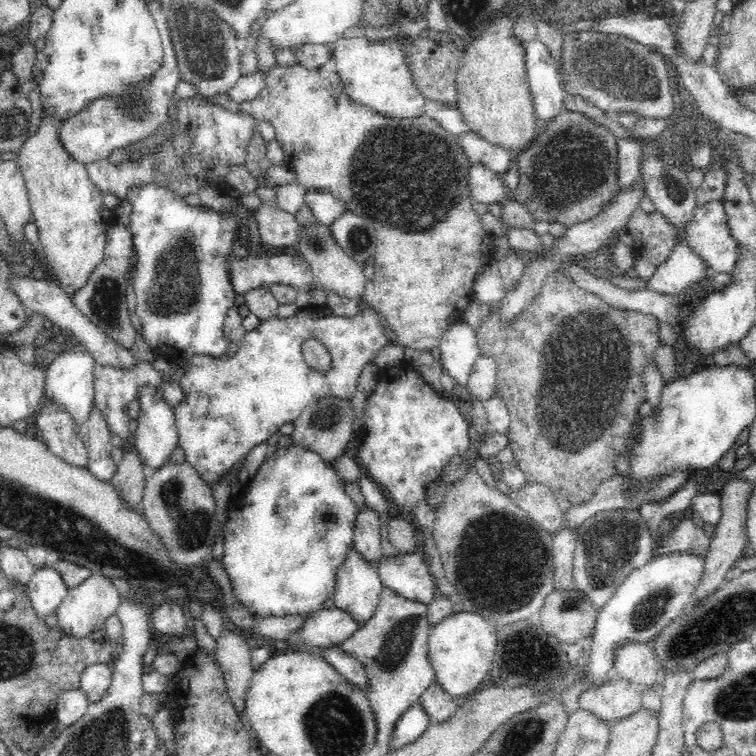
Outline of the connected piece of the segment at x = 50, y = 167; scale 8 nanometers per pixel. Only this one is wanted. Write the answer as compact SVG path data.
M42 114L37 131L16 152L15 159L25 178L27 195L31 204L31 214L40 231L41 247L44 260L48 262L50 273L56 275L56 280L70 296L81 290L90 279L90 274L102 262L105 252L106 231L117 222L115 211L104 205L104 193L91 181L87 165L76 162L61 146L58 140L62 121Z

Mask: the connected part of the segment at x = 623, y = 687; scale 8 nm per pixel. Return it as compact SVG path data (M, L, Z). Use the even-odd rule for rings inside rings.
M613 676L607 683L598 687L589 687L584 691L579 699L579 708L588 710L598 719L602 719L610 724L618 720L632 717L643 706L643 695L632 688L630 681L625 678Z

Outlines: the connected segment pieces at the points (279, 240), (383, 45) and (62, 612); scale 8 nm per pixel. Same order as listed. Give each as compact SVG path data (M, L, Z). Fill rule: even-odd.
M274 201L262 203L256 210L261 243L273 247L289 247L298 242L299 222L295 214L284 212Z
M366 35L355 38L340 38L332 44L332 58L336 62L336 72L342 79L348 96L361 105L369 106L388 118L416 118L424 115L427 98L412 82L411 74L404 62L403 50L397 38L380 41L370 40Z
M92 574L90 578L81 582L78 586L69 589L56 611L57 626L61 628L65 636L86 638L95 630L103 630L104 620L117 612L121 599L122 594L111 579L104 574Z

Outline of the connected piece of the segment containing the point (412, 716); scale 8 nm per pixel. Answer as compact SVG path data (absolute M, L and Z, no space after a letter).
M420 702L416 703L405 712L396 724L395 733L391 735L389 753L414 743L428 729L430 724L428 714Z

